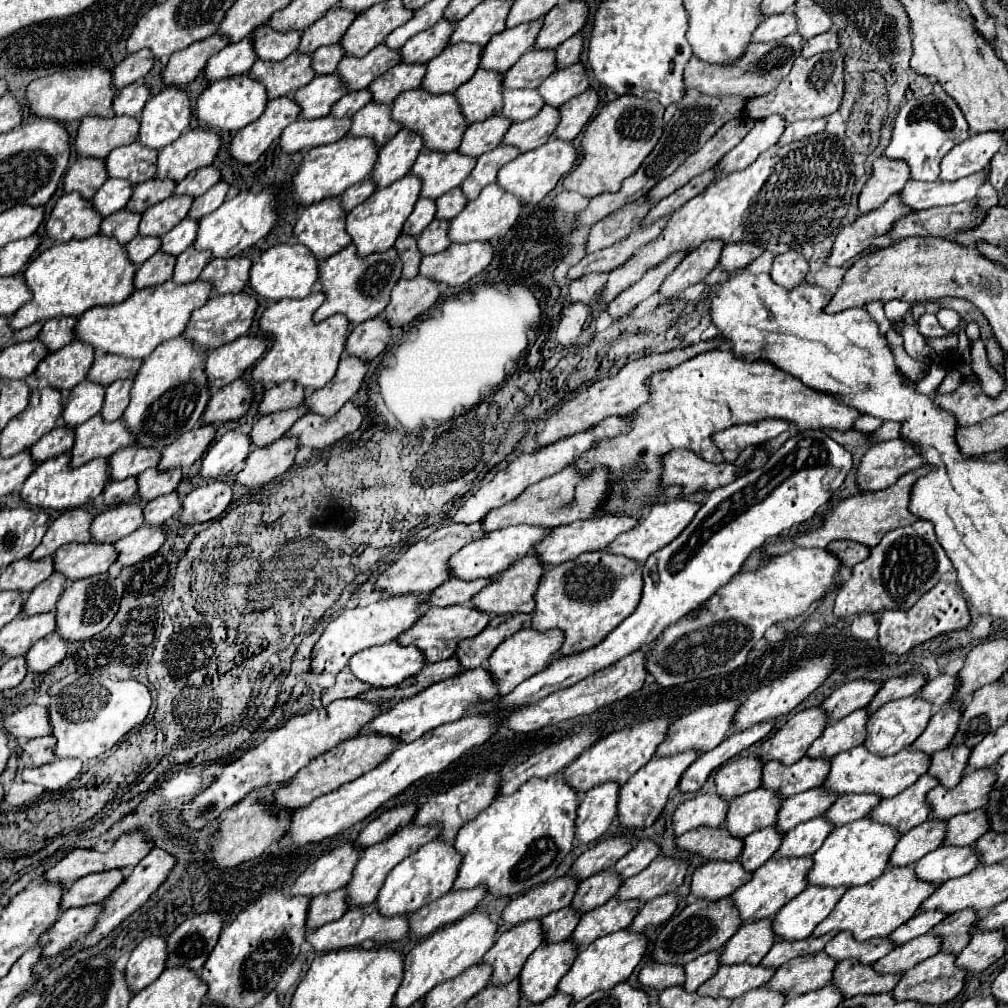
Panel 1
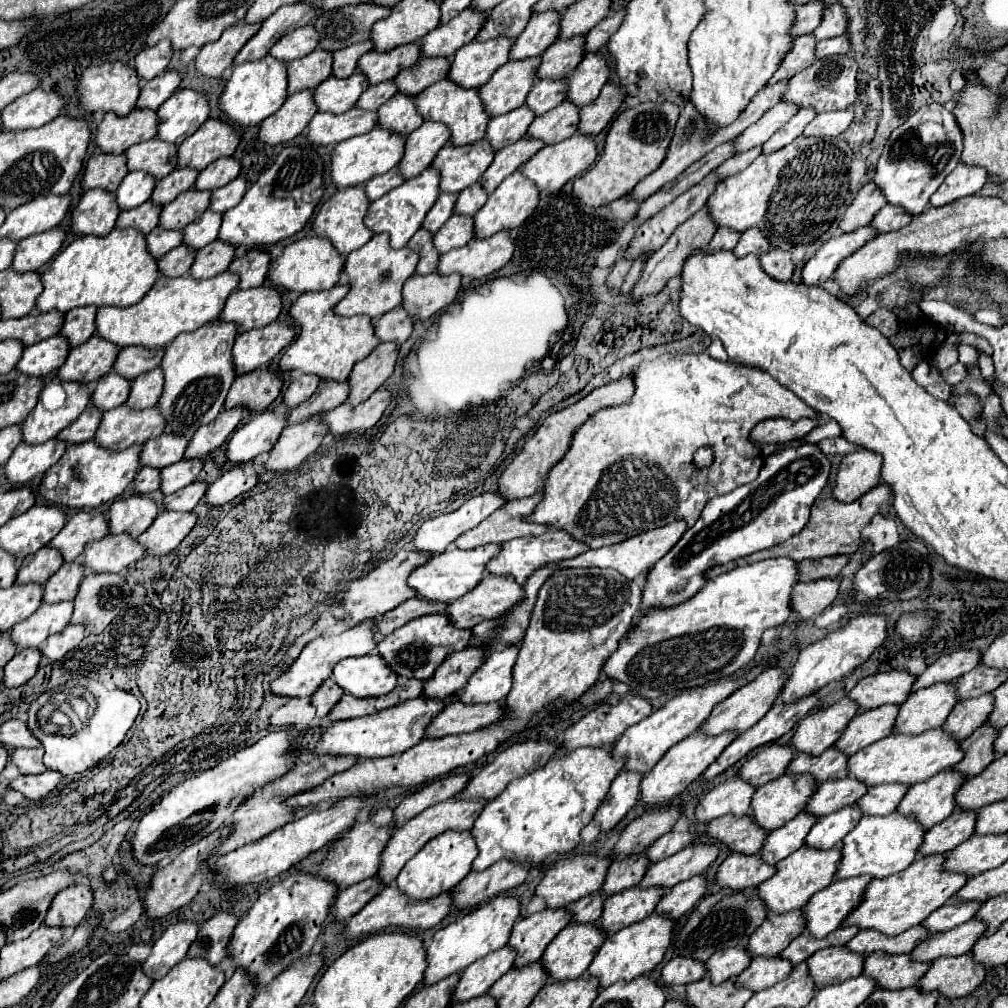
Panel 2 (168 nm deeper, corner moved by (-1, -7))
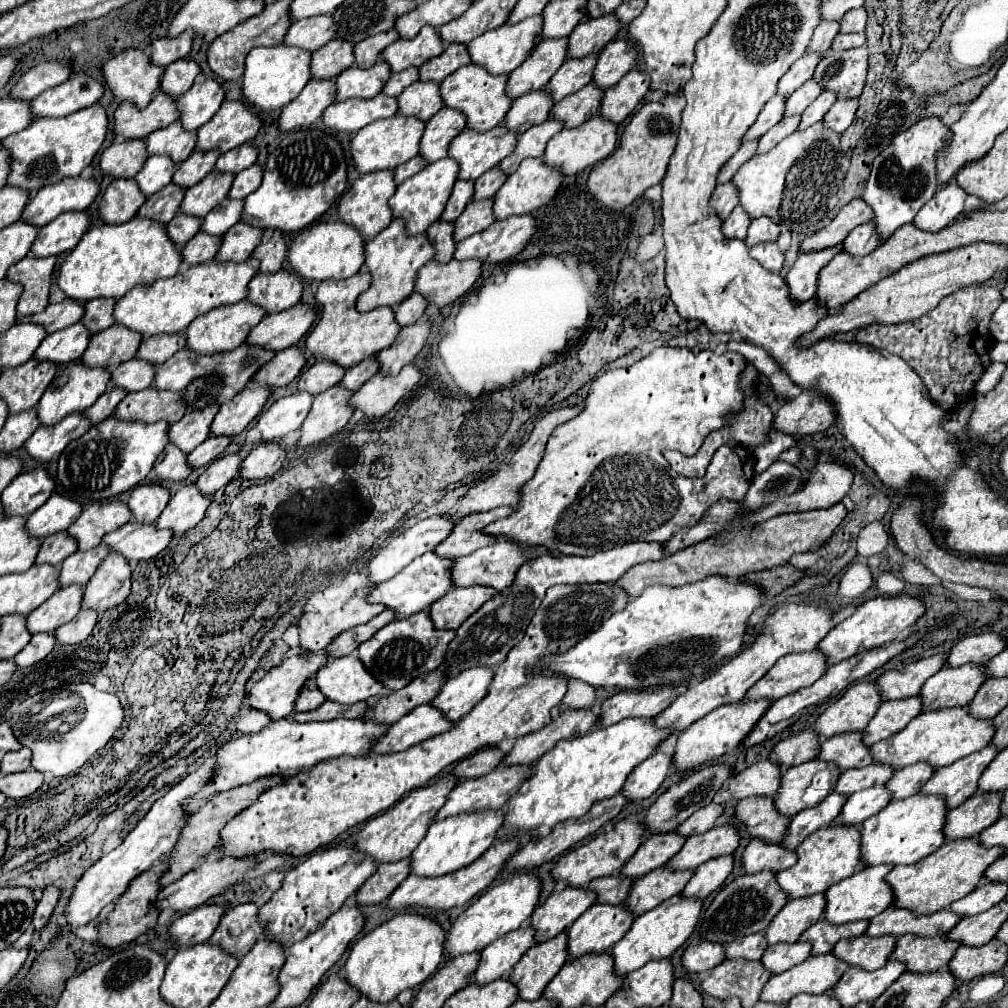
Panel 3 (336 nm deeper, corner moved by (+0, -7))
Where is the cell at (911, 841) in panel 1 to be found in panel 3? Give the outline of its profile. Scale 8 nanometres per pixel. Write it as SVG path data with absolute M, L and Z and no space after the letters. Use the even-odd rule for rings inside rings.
M977 792L967 798L961 806L949 810L945 822L945 838L973 838L987 826L991 826L999 818L999 802L1001 796L995 792Z

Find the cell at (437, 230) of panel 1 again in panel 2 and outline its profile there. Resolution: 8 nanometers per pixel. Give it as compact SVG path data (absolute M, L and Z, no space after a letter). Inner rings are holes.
M452 214L450 220L434 234L434 246L440 254L460 248L474 238L474 216Z

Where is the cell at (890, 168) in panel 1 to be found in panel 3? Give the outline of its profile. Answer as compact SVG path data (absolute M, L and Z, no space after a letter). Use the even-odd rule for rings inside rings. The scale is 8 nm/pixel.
M855 198L847 206L841 208L841 212L833 218L833 222L829 226L825 226L819 232L815 232L813 236L805 238L801 244L801 252L831 248L831 246L843 242L843 238L847 238L847 234L853 228L857 228L859 224L869 222L869 220L871 220L871 208L861 198Z

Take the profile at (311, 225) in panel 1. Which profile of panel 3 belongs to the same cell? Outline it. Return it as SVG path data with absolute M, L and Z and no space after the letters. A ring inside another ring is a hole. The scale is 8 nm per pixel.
M391 170L371 172L371 174L365 174L365 176L357 178L351 184L351 188L343 196L339 196L339 200L337 200L339 222L349 224L355 230L359 230L359 234L365 240L375 238L391 222L391 210L387 206L387 200L391 198L393 192L395 192L395 182L393 182L393 172Z

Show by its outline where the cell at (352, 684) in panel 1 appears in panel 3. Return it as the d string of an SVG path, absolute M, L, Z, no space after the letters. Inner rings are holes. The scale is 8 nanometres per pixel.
M310 677L309 680L305 682L305 686L303 686L303 690L301 690L301 694L299 694L297 702L295 702L295 712L315 710L315 708L319 708L325 700L327 700L327 698L323 698L323 694L319 694L319 688L315 688L315 678Z

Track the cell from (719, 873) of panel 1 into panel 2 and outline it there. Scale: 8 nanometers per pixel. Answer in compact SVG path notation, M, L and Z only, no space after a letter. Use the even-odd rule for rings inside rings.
M730 854L716 874L718 886L728 886L732 890L744 890L748 886L758 886L766 878L776 874L776 866L766 864L758 854Z

